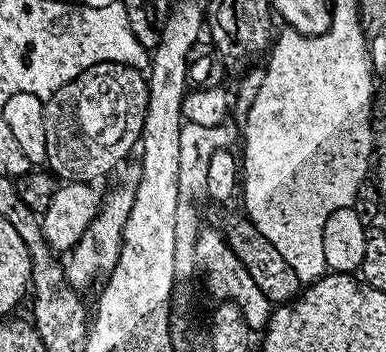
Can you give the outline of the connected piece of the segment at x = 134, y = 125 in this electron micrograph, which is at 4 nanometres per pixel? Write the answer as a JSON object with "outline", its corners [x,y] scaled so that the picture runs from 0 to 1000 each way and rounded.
{"outline":[[[282,173],[233,190],[210,219],[194,219],[114,287],[122,477],[148,509],[256,517],[256,503],[275,500],[329,440],[332,426],[355,420],[373,372],[381,301],[383,233],[360,193]]]}

